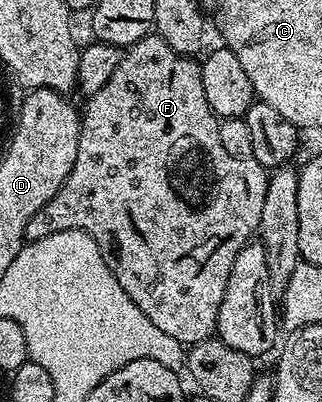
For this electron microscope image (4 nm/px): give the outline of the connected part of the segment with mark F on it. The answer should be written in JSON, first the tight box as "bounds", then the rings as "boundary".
{"bounds":[26,35,269,347],"boundary":[[[150,35],[128,46],[121,54],[119,67],[115,67],[115,75],[111,75],[105,86],[97,94],[90,96],[88,101],[89,106],[81,113],[79,151],[75,155],[75,167],[71,167],[71,175],[67,175],[61,190],[27,223],[26,242],[38,241],[48,233],[58,233],[64,229],[81,229],[91,235],[91,239],[95,239],[107,267],[111,267],[111,275],[119,279],[119,287],[127,291],[131,303],[135,303],[135,307],[139,307],[139,311],[143,311],[143,315],[147,315],[147,319],[151,319],[151,323],[155,323],[159,331],[171,335],[171,339],[186,347],[210,340],[217,332],[219,303],[223,303],[223,291],[227,287],[235,255],[239,255],[243,246],[254,240],[255,234],[261,228],[263,198],[267,196],[269,173],[253,156],[235,159],[235,155],[227,155],[227,150],[219,139],[221,121],[211,111],[207,95],[203,95],[200,64],[192,56],[171,51],[171,47],[167,47],[162,37]]]}

